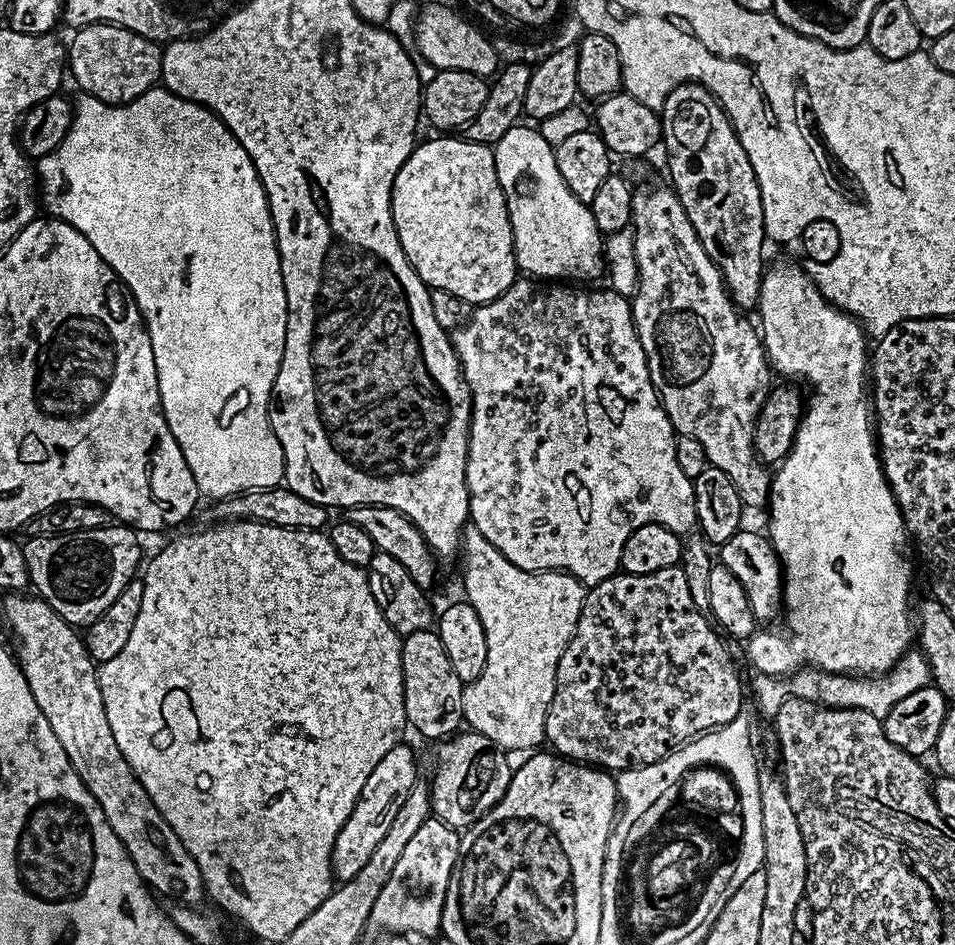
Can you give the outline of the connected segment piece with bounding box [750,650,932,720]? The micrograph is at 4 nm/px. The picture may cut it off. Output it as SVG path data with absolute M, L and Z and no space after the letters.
M910 650L900 657L900 660L894 665L889 672L881 673L879 676L861 677L849 676L847 673L822 671L820 668L805 666L796 669L793 673L789 673L786 677L774 675L766 675L764 673L755 673L753 675L752 688L750 684L750 692L752 692L758 702L761 712L774 718L778 710L782 706L782 702L786 697L800 697L804 701L814 702L818 705L824 705L827 708L850 708L862 709L867 713L878 717L881 720L893 709L895 702L900 702L902 698L906 698L909 694L914 694L914 691L929 687L932 681L932 671L929 668L929 662L925 659L922 652L918 650Z

